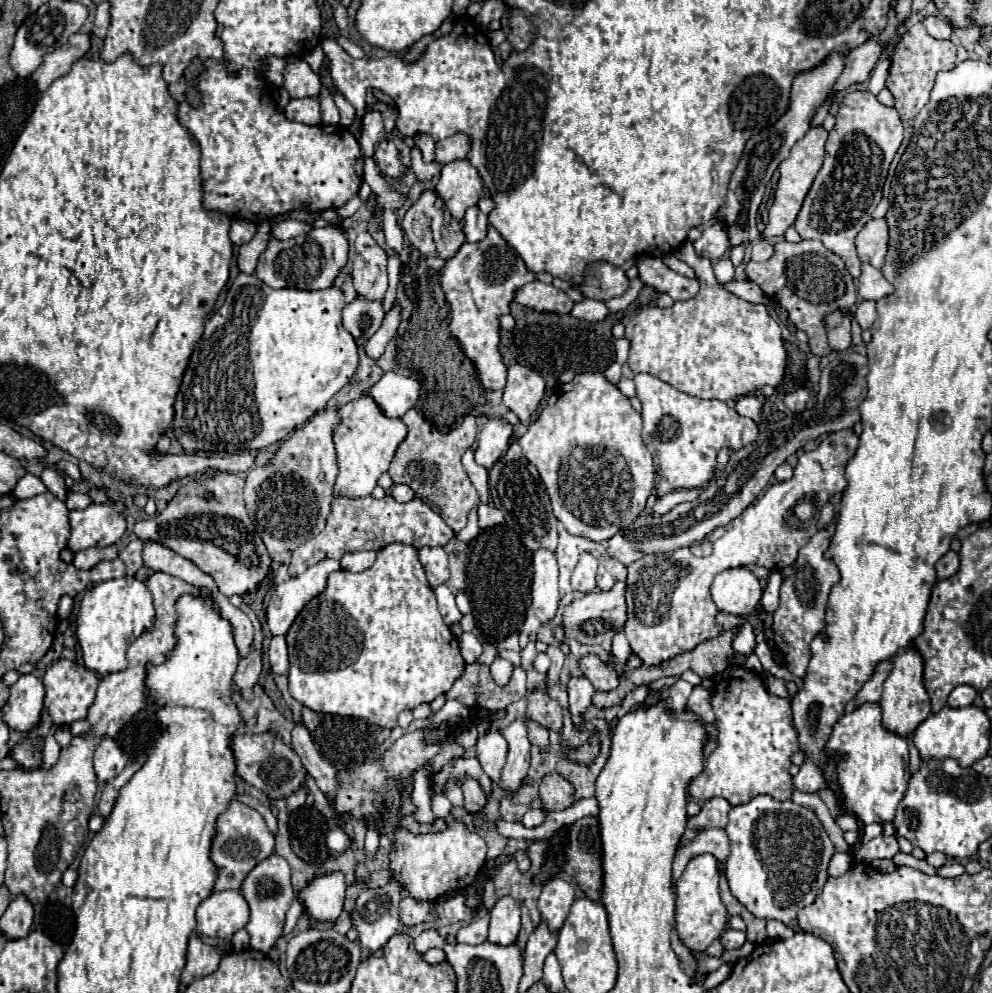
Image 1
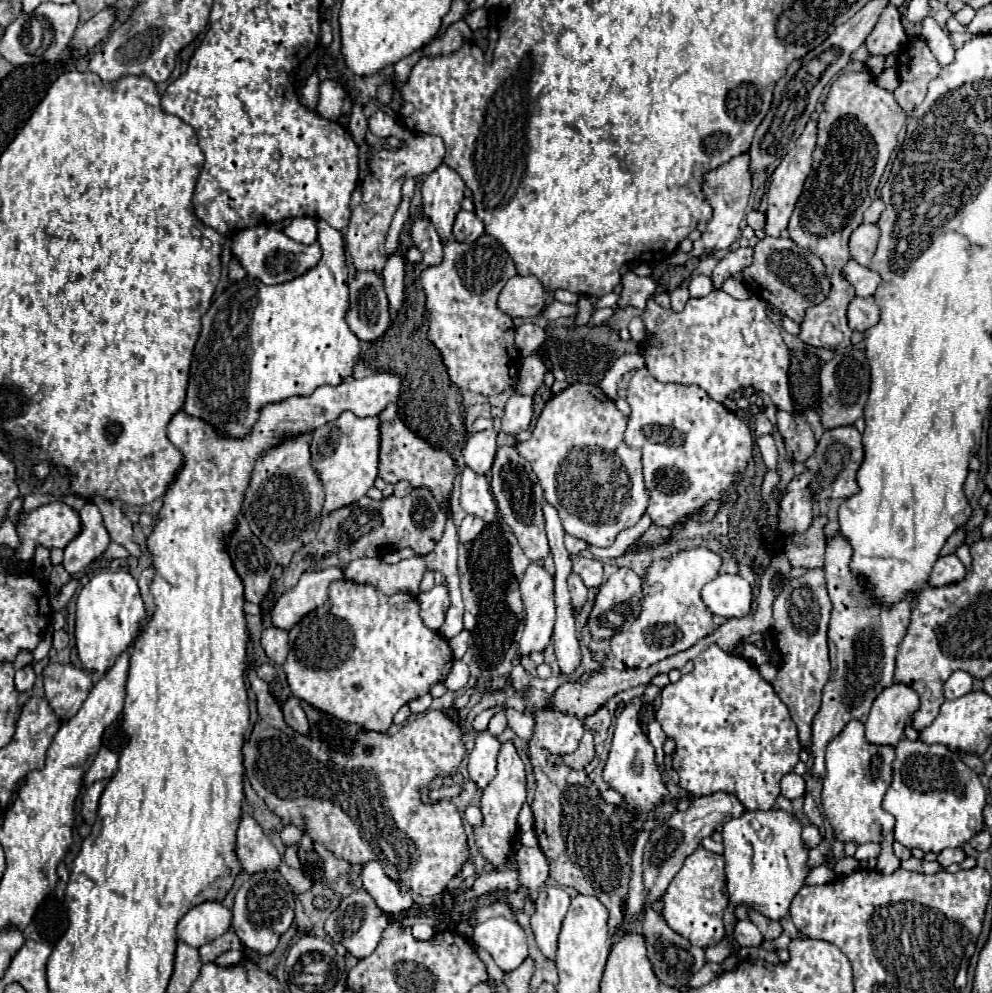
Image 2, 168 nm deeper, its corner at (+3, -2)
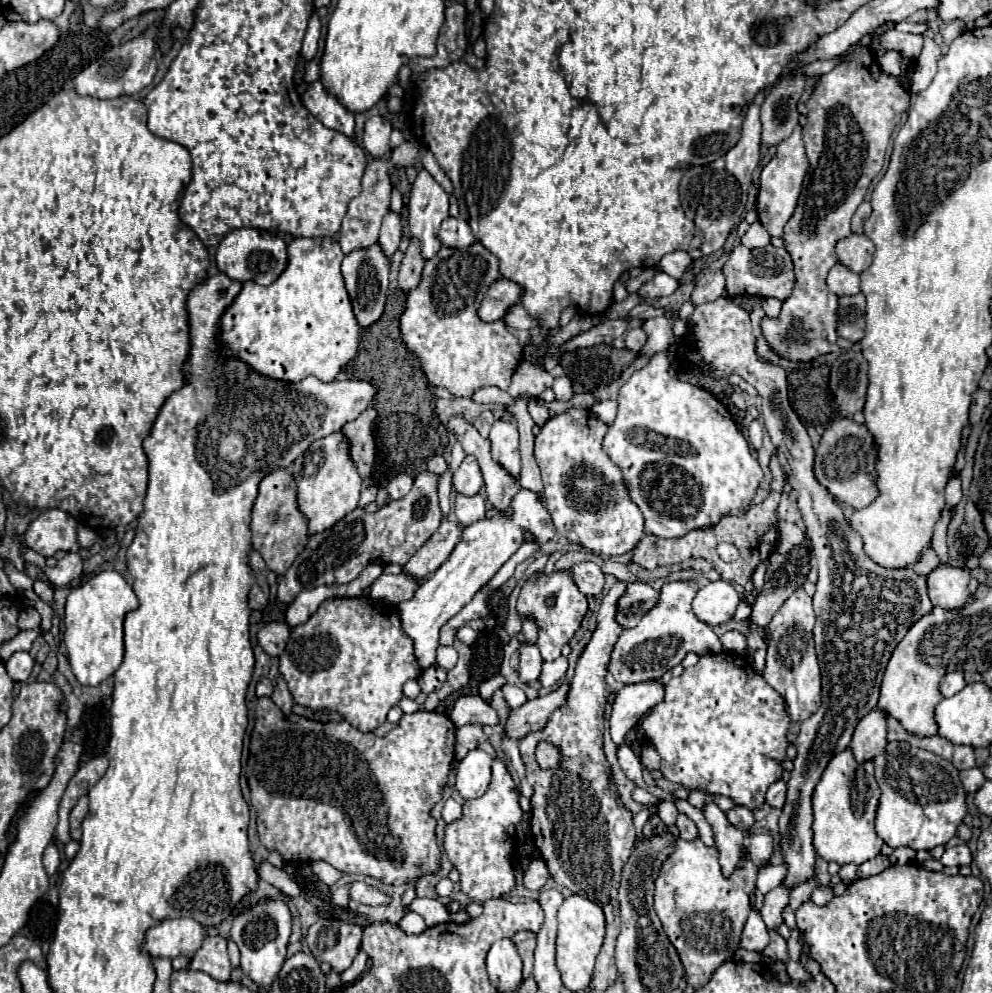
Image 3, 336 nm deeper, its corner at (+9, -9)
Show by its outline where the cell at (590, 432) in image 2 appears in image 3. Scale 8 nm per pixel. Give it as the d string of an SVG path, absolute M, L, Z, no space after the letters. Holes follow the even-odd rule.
M568 408L552 416L534 440L534 456L542 472L544 502L560 536L584 546L598 556L620 556L632 550L644 536L644 518L638 506L630 500L622 470L610 462L602 450L608 424L586 408ZM592 476L596 488L590 498L584 496L584 482L578 478ZM594 516L594 518L592 518Z

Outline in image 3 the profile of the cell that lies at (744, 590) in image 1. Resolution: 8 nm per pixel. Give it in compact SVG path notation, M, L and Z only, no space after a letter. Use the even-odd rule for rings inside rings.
M716 580L698 590L692 602L692 610L702 622L718 626L734 618L740 600L742 600L740 594L734 590L730 582Z

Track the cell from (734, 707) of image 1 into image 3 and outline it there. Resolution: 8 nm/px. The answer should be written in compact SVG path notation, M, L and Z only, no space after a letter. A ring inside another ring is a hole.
M730 652L700 656L698 664L686 668L682 676L670 678L666 684L664 700L650 710L642 720L642 728L648 740L662 756L660 772L666 780L672 780L686 790L706 790L710 794L722 794L734 800L734 804L758 810L764 804L764 796L770 784L782 778L782 762L788 758L786 732L790 718L782 696L744 660Z

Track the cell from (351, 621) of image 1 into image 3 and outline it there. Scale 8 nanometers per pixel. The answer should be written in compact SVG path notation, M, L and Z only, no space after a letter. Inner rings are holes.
M366 596L360 598L330 598L322 602L318 612L304 624L290 630L290 642L280 656L280 674L296 704L312 708L314 712L338 712L342 720L354 728L374 732L386 722L386 714L402 700L402 686L408 680L420 678L420 664L414 656L414 642L402 630L398 608L376 602Z

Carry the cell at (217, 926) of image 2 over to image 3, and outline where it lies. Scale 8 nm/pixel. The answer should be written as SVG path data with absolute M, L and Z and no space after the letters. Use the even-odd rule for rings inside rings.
M194 918L164 920L148 930L144 952L152 954L154 958L194 956L194 952L200 950L204 938L206 938L206 926L202 926Z

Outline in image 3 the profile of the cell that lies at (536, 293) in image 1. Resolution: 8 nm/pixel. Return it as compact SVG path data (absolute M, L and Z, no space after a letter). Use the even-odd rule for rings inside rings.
M500 278L498 282L494 282L490 286L490 290L486 292L484 300L482 300L482 306L478 310L478 316L484 320L484 322L496 322L496 320L504 320L504 316L508 314L510 306L518 304L520 298L522 298L522 286L512 282L512 280L506 280L506 278Z

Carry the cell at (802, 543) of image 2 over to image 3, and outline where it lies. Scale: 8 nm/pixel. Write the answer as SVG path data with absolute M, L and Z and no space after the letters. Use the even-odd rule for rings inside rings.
M780 520L778 522L778 542L776 542L776 552L780 554L788 554L790 550L794 548L808 548L810 542L808 542L808 536L804 534L804 530L800 530L796 524L790 524L790 522L784 522Z

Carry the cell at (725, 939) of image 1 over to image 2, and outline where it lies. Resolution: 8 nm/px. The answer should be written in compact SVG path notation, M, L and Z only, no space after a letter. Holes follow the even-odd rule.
M750 919L738 921L738 925L734 929L734 937L740 943L740 947L758 947L764 941L764 937L760 935L758 927Z

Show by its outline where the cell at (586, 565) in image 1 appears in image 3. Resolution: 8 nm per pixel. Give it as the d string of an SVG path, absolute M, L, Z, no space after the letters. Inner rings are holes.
M568 570L554 572L550 576L540 574L536 580L532 578L530 582L524 584L520 598L518 598L518 612L522 616L534 616L536 618L536 624L540 628L538 644L540 644L540 652L542 652L544 662L554 662L556 658L560 658L562 646L568 644L568 640L580 628L580 622L582 622L586 610L588 610L586 596L578 592Z

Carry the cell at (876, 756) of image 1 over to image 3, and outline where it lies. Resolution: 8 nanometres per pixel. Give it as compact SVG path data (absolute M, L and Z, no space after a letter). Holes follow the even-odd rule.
M850 748L836 754L812 796L814 806L814 848L816 854L828 862L862 864L880 854L884 840L874 830L874 816L880 800L880 786L874 778L874 762L856 762Z

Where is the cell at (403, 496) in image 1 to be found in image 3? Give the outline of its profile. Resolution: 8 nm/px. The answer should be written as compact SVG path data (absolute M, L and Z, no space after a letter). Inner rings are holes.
M398 474L396 478L392 478L388 482L386 490L388 490L388 494L390 494L392 500L400 500L400 498L404 498L410 492L412 484L414 484L414 478L410 474Z

